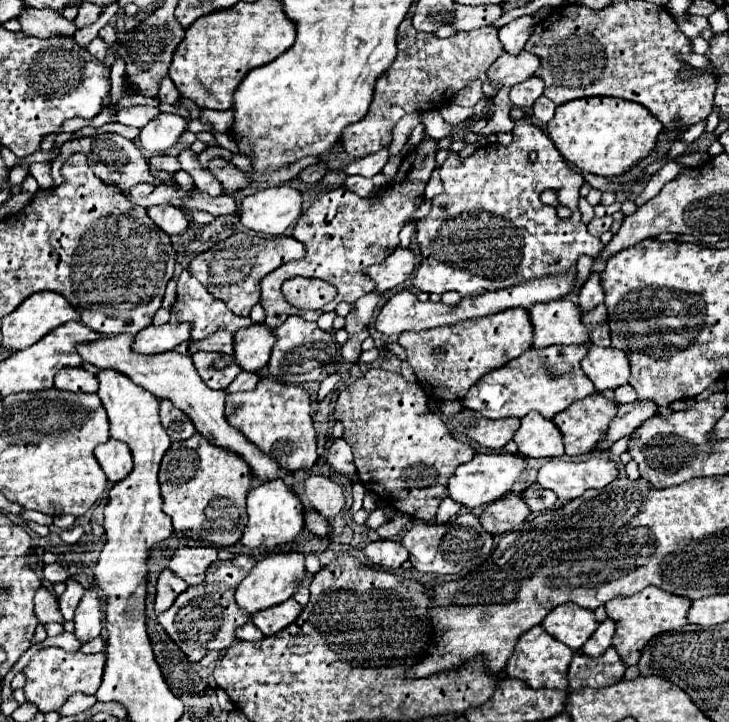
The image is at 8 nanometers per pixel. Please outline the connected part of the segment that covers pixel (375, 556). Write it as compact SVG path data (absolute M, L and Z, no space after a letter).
M373 541L367 543L363 549L369 565L381 567L381 569L399 569L407 561L407 549L401 547L395 541Z

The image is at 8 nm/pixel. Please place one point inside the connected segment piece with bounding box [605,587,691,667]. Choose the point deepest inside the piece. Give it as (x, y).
(638, 618)

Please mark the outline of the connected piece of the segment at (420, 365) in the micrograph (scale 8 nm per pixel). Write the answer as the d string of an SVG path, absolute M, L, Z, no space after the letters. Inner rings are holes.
M507 309L497 315L467 319L455 325L443 325L419 333L403 333L397 343L407 351L407 363L413 367L419 385L433 401L461 401L469 387L475 385L491 369L499 369L511 359L525 353L533 343L533 327L527 311ZM443 349L445 359L435 359L435 351Z

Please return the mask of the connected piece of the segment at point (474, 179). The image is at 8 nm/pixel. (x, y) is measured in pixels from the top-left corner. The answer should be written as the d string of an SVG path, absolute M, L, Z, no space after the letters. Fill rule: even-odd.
M521 119L513 127L513 141L503 147L501 143L489 143L479 147L465 161L459 161L457 153L449 153L441 167L441 181L445 191L433 197L433 207L425 219L417 223L417 243L421 249L421 263L413 277L413 287L425 293L447 293L457 291L461 297L479 297L487 291L515 287L531 279L543 279L551 275L563 275L577 265L581 255L595 259L603 243L593 237L581 221L577 207L579 189L585 183L583 177L573 171L567 161L559 155L551 139L529 119ZM529 153L537 153L537 161L529 163ZM553 189L557 193L559 205L573 211L571 219L561 221L553 205L543 205L541 193Z

